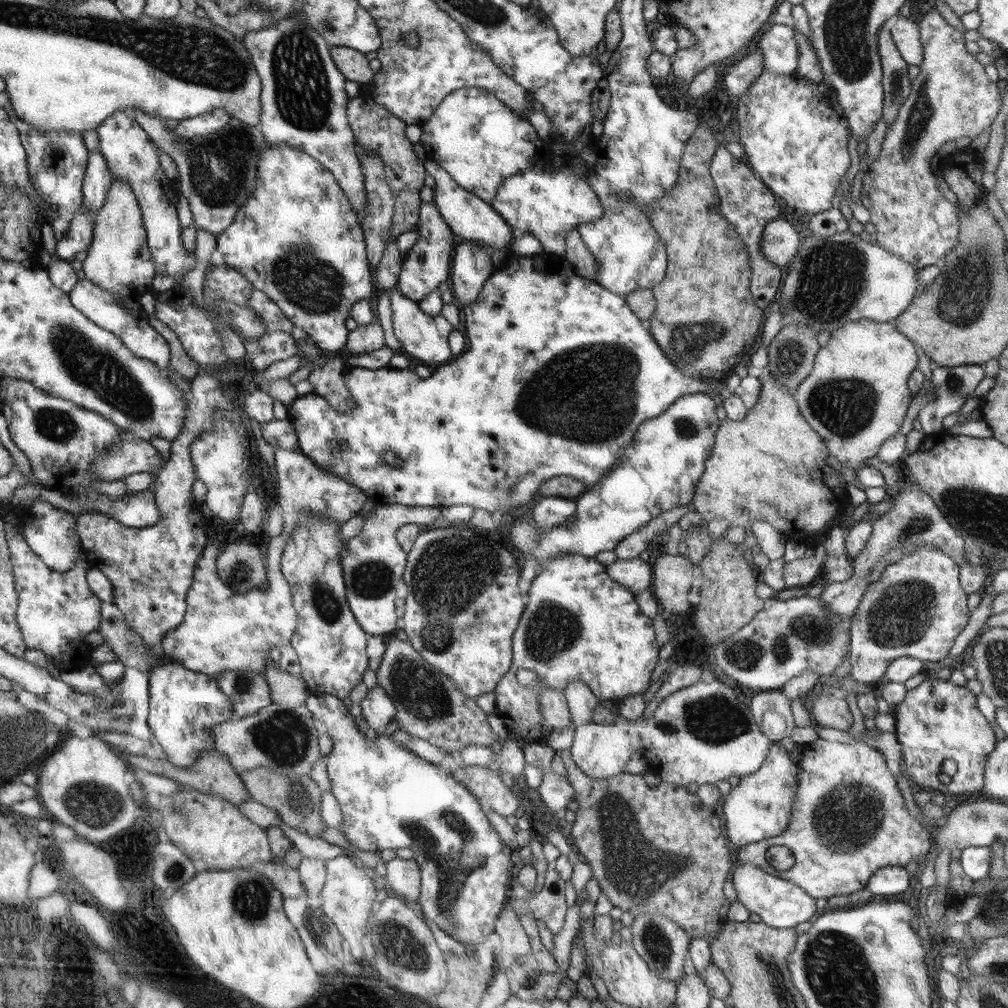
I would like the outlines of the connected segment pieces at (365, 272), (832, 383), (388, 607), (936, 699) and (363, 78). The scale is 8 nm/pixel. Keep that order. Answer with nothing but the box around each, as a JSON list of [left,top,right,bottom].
[[216,144,378,352],[796,320,918,471],[341,505,452,636],[892,679,996,794],[329,46,374,84]]

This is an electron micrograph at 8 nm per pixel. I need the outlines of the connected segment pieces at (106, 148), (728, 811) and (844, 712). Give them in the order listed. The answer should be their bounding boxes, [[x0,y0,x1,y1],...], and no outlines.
[[96,111,197,275],[722,742,799,848],[812,694,852,731]]

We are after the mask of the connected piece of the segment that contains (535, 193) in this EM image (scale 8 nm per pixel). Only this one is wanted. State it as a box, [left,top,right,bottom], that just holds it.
[490,163,604,256]

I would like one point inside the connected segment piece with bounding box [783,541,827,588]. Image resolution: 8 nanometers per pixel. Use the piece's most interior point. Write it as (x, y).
(799, 573)

